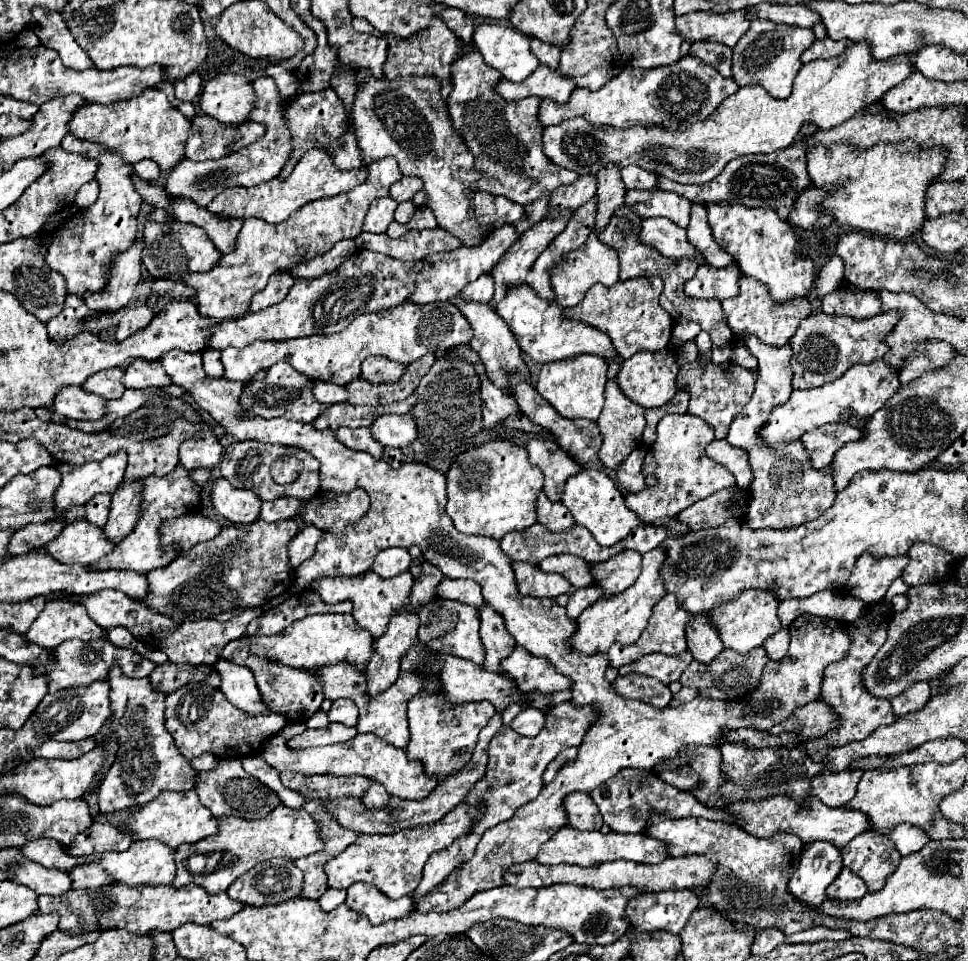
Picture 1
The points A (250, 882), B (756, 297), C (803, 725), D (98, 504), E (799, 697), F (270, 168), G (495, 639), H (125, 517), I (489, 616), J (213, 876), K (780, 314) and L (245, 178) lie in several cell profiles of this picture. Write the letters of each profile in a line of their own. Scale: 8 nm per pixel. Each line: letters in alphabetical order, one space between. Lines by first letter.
A
B K
C
D
E
F L
G I
H
J

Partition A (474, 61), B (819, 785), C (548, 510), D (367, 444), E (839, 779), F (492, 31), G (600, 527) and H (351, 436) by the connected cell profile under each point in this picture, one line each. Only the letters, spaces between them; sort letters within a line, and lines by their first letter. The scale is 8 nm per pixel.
A
B E
C
D H
F
G

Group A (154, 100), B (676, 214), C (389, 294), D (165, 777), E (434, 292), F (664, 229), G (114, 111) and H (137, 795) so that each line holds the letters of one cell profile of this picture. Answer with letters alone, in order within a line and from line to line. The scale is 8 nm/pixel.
A G
B
C
D H
E
F

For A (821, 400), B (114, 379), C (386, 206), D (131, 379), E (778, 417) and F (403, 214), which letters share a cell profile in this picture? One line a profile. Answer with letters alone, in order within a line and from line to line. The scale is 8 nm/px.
A E
B
C
D
F

